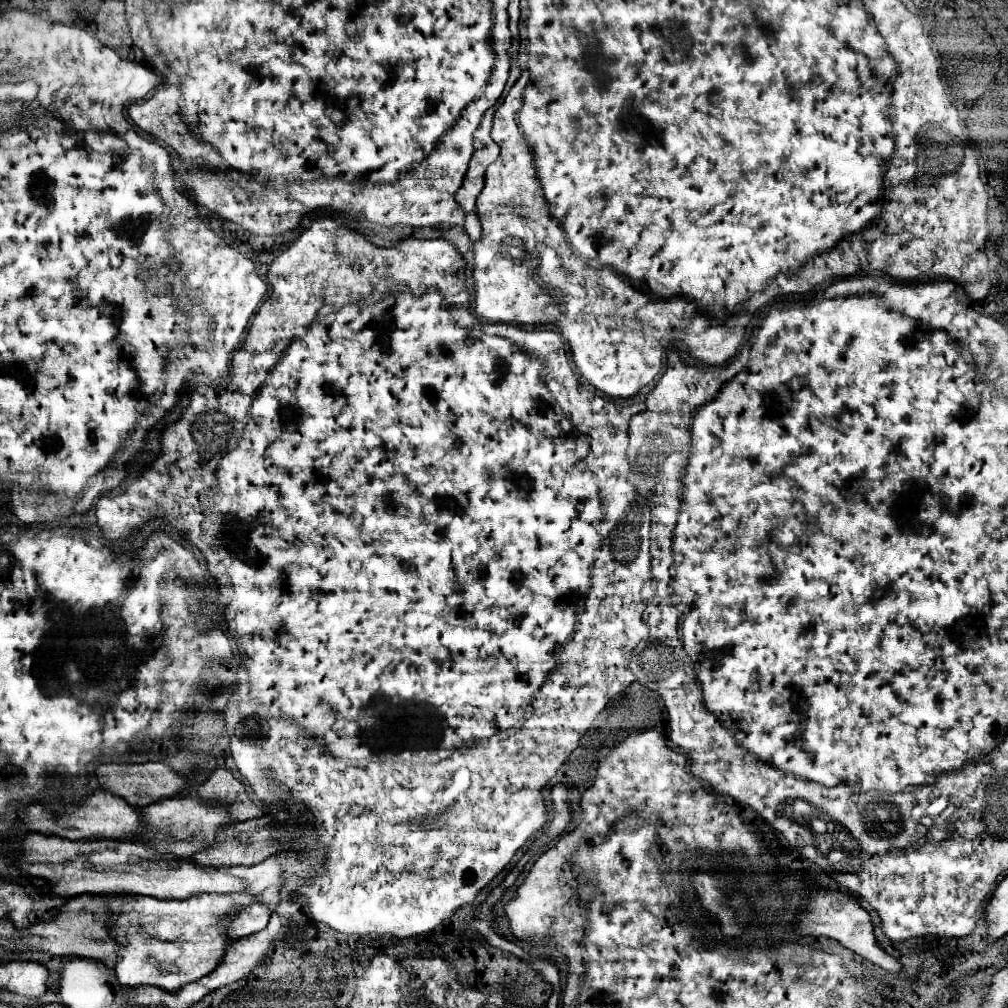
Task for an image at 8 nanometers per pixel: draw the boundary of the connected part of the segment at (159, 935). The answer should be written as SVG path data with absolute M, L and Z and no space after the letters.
M237 892L237 896L189 896L185 900L157 900L153 896L141 894L103 894L109 896L109 904L113 904L113 936L117 936L117 944L121 944L121 956L117 958L117 978L125 986L151 984L159 986L165 992L175 994L179 986L195 982L207 976L223 958L227 938L223 936L221 922L227 916L227 910L245 908L253 902L253 896L247 892Z

